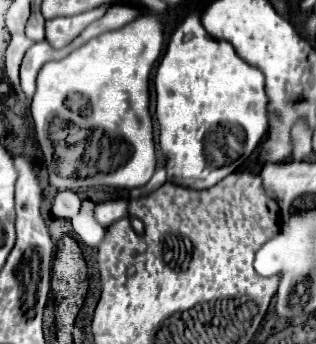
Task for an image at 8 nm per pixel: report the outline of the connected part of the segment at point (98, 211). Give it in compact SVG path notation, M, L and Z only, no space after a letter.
M108 200L94 206L94 216L104 228L108 228L112 222L126 216L126 208L128 208L126 200Z

